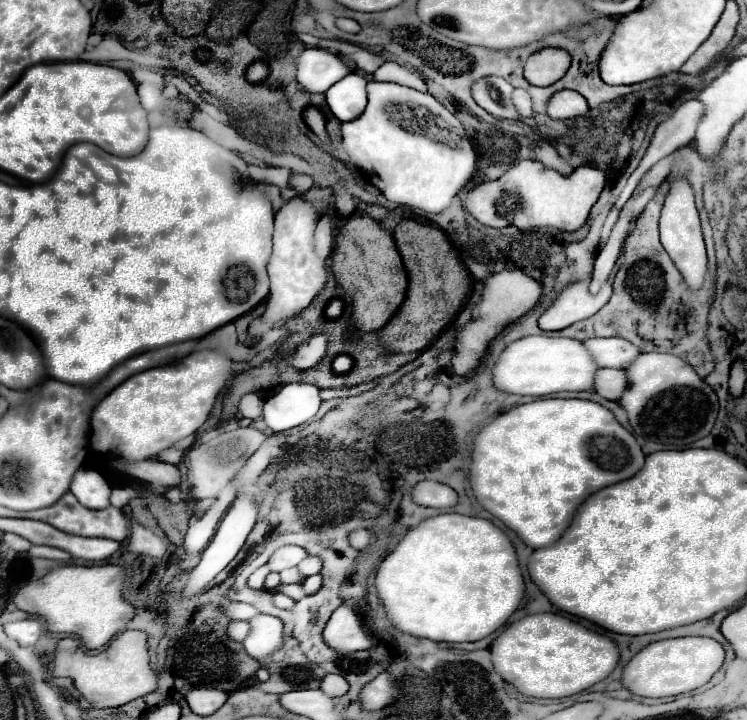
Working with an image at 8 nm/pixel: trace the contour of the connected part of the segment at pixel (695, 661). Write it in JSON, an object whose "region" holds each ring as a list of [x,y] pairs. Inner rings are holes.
{"region":[[[686,636],[686,638],[660,640],[660,642],[648,644],[644,650],[632,656],[632,660],[624,666],[622,684],[632,694],[636,694],[636,690],[652,690],[652,696],[646,696],[646,698],[676,696],[682,692],[690,692],[688,680],[692,680],[692,690],[696,690],[694,688],[696,680],[700,680],[702,682],[700,686],[704,686],[712,678],[712,674],[722,666],[722,662],[724,662],[724,648],[712,638]],[[676,682],[684,682],[684,684],[676,684]],[[672,684],[674,684],[674,690],[672,690]],[[678,686],[682,686],[682,690]]]}

